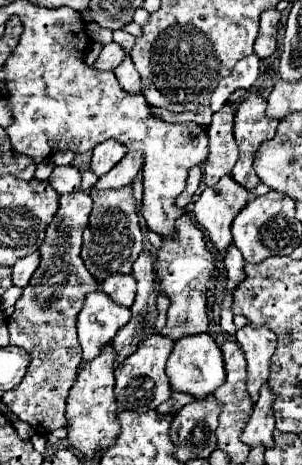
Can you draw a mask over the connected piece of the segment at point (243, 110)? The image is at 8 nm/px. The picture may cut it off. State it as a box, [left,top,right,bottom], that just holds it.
[231,93,279,189]

